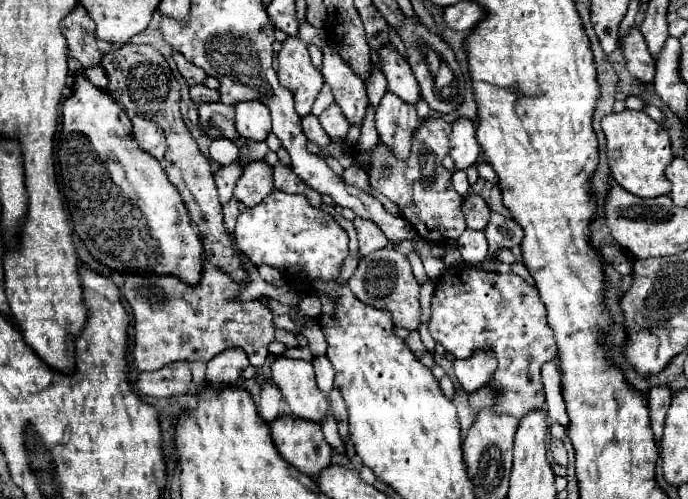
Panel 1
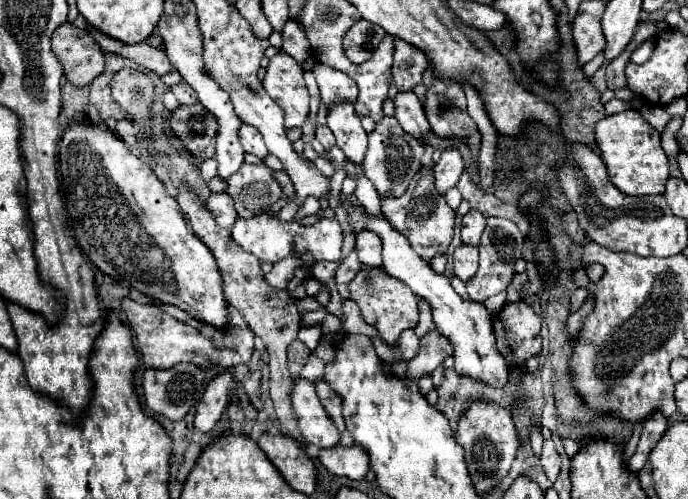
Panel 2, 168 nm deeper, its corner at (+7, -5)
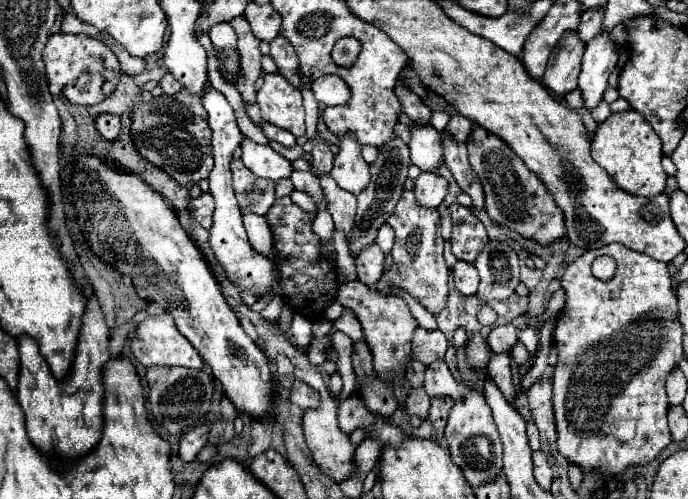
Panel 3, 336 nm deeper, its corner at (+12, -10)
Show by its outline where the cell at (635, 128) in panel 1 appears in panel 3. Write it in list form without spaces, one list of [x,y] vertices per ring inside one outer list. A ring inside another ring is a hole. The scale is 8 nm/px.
[[[634,109],[612,113],[602,125],[598,125],[592,137],[592,159],[604,167],[620,189],[640,195],[654,197],[666,187],[666,173],[662,169],[662,141],[652,125]]]

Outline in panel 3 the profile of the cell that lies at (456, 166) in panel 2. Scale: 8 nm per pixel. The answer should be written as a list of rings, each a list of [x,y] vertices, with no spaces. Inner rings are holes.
[[[420,173],[420,177],[414,181],[414,195],[416,203],[422,207],[438,209],[448,193],[446,179],[432,175],[432,173]]]

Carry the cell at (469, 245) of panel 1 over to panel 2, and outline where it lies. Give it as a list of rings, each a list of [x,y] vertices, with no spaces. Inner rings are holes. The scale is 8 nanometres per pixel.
[[[459,244],[453,252],[453,272],[465,282],[477,272],[479,266],[479,248],[469,244]]]

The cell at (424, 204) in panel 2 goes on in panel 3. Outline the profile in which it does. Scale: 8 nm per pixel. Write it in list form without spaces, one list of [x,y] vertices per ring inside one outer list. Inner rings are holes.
[[[404,191],[388,223],[396,231],[396,241],[392,247],[394,263],[376,283],[376,291],[380,295],[394,295],[394,289],[398,287],[404,293],[410,293],[426,311],[438,315],[446,307],[448,297],[448,267],[442,255],[444,241],[440,237],[440,213],[436,209],[416,207],[412,191]]]

